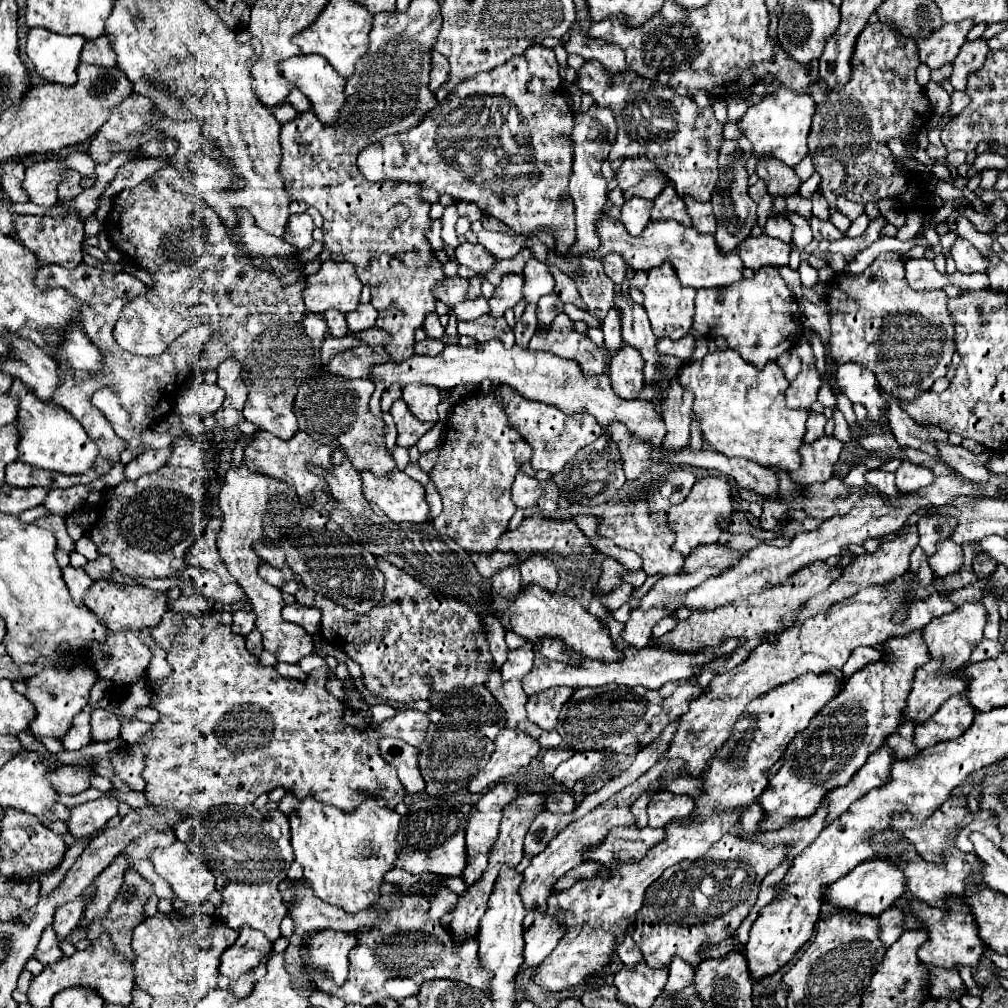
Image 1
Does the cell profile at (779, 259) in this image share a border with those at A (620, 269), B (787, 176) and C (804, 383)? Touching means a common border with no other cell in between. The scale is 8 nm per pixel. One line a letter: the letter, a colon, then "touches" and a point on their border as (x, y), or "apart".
A: apart
B: apart
C: apart

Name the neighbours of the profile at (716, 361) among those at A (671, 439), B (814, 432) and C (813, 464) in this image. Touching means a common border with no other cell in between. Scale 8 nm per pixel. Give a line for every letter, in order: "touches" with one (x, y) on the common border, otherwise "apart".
A: touches (688, 390)
B: touches (805, 427)
C: touches (800, 459)

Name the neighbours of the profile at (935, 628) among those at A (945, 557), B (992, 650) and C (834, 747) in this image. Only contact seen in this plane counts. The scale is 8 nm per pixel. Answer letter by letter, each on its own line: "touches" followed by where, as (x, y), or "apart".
A: apart
B: touches (973, 650)
C: touches (926, 645)

